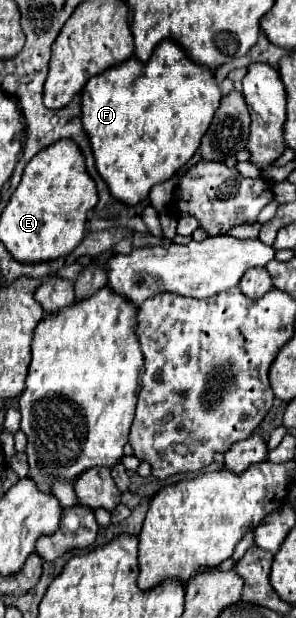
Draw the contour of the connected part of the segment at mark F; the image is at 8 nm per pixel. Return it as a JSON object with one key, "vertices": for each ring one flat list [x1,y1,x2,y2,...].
{"vertices":[[170,39,156,47,148,63,140,63,132,57,100,75,94,75,84,85,80,97,82,129,90,139,96,169,106,181,112,197,126,205,138,205,148,197,150,187,168,181,184,163,188,163,188,159,200,147,200,139,204,137,220,99,222,93,214,73,208,67,200,67,188,59,184,49,180,49,176,43,170,43]]}

